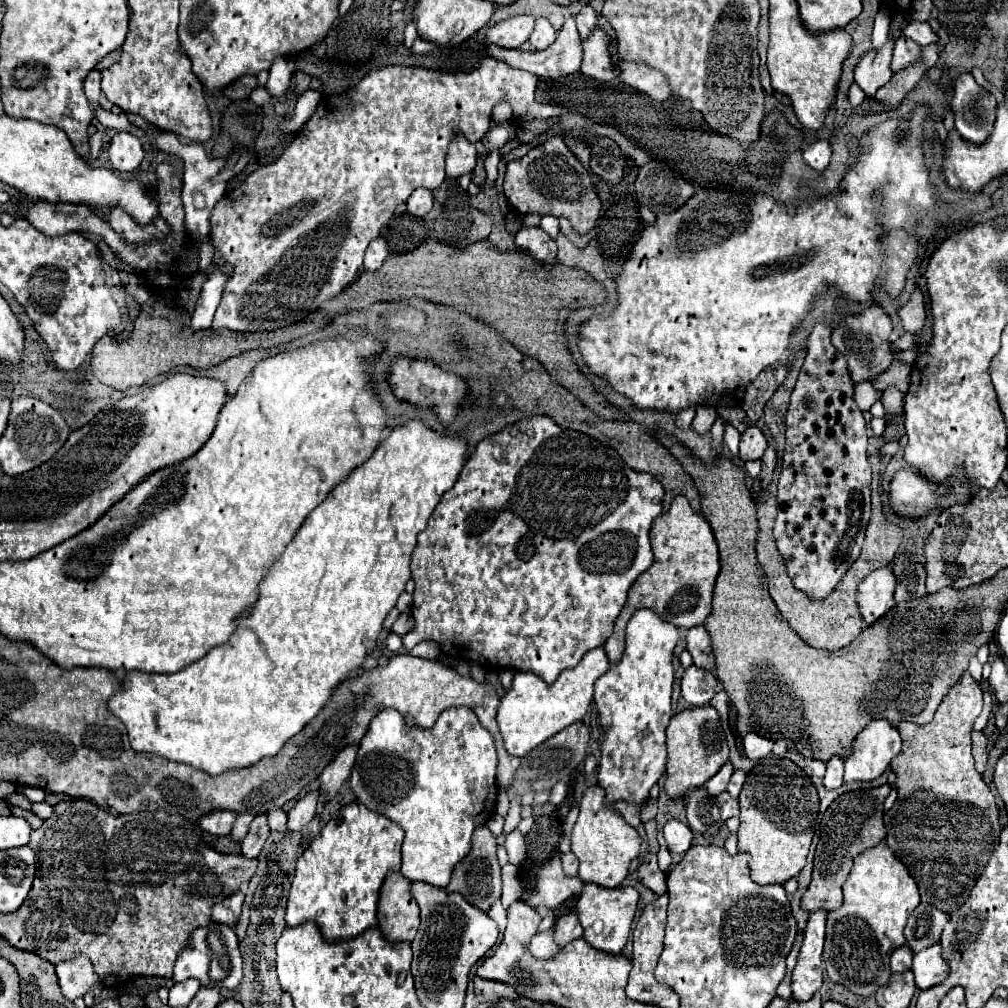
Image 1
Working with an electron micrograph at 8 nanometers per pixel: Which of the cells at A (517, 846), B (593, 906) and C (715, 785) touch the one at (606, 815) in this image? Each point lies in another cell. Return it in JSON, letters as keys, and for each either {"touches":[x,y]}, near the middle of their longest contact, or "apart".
{"A":"apart","B":{"touches":[601,885]},"C":"apart"}

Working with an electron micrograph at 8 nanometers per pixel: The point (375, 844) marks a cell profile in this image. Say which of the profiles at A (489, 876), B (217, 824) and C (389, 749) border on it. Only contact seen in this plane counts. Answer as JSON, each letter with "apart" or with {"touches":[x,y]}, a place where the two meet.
{"A":"apart","B":"apart","C":{"touches":[390,819]}}

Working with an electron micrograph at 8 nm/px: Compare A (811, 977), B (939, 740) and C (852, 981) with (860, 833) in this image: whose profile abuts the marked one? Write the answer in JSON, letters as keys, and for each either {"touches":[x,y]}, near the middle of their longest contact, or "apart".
{"A":{"touches":[819,909]},"B":{"touches":[885,827]},"C":{"touches":[850,872]}}

